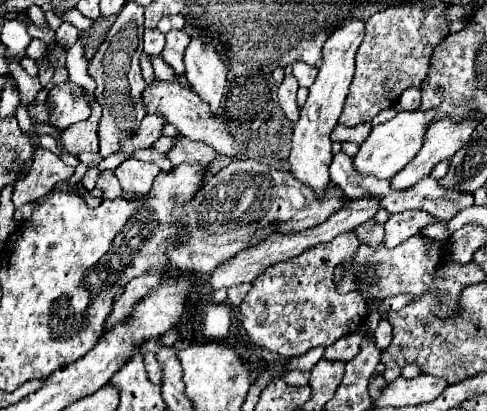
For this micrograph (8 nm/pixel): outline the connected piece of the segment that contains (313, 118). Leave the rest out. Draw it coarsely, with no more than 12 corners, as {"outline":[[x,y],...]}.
{"outline":[[363,19],[323,45],[323,63],[293,131],[295,179],[319,197],[329,183]]}

